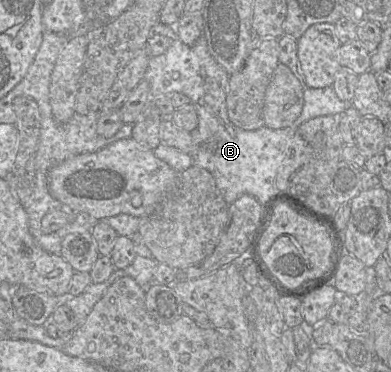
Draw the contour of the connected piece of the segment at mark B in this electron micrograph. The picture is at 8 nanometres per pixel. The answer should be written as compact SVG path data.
M203 35L193 45L186 45L179 39L174 39L172 45L164 54L150 58L143 80L150 84L153 98L166 96L173 92L182 93L189 98L198 116L197 126L191 132L192 153L190 155L193 166L206 169L214 177L216 186L225 202L230 205L240 196L248 194L253 196L263 208L280 192L276 188L276 177L282 162L287 157L287 151L298 127L315 117L338 116L351 107L351 104L340 100L332 86L324 88L306 87L303 89L304 104L302 112L291 126L282 129L270 129L263 126L257 130L243 130L234 126L228 118L226 98L229 91L229 76L211 57Z

